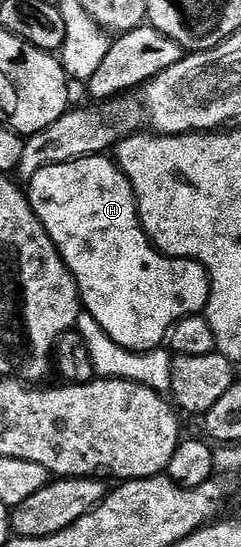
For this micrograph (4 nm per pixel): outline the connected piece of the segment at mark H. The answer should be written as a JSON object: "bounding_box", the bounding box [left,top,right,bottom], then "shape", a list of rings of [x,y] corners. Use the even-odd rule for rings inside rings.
{"bounding_box":[28,154,210,352],"shape":[[[94,154],[91,158],[77,158],[71,162],[61,162],[60,164],[52,164],[48,168],[40,168],[40,172],[36,172],[28,179],[28,197],[40,224],[44,224],[48,236],[52,236],[52,244],[56,244],[64,264],[72,272],[76,284],[82,292],[82,305],[85,313],[91,314],[96,320],[96,324],[100,324],[100,328],[104,328],[104,332],[108,332],[108,336],[112,336],[112,340],[116,340],[116,344],[120,344],[126,350],[139,352],[159,349],[167,341],[170,329],[177,322],[205,311],[210,299],[209,274],[199,262],[194,262],[191,258],[170,258],[155,248],[150,237],[144,232],[141,220],[138,219],[138,197],[134,195],[134,189],[128,176],[120,169],[113,157]]]}

